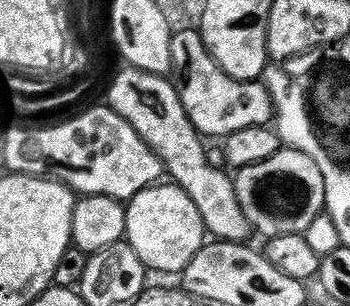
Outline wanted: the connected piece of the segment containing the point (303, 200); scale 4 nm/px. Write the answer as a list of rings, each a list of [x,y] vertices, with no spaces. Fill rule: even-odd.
[[[282,146],[281,150],[271,153],[271,157],[255,165],[236,168],[232,180],[235,197],[239,197],[239,209],[243,209],[250,228],[265,239],[283,237],[283,233],[304,235],[311,221],[325,210],[323,176],[311,156],[299,148]]]

